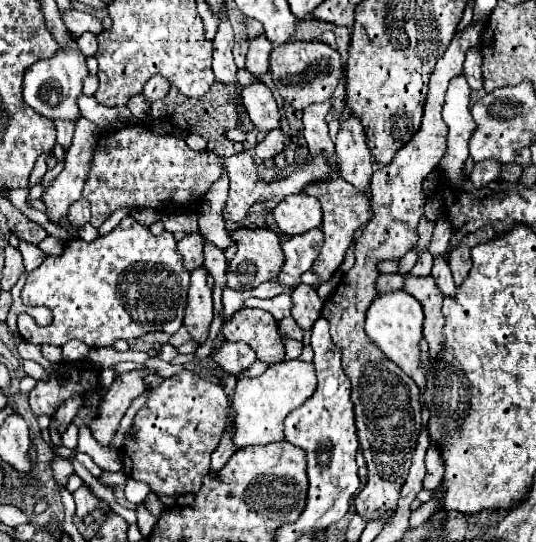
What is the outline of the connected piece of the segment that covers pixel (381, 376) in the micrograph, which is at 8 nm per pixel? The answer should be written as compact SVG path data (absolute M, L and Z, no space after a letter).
M486 19L472 21L464 31L458 31L454 35L448 51L438 59L428 85L428 99L424 105L422 125L416 131L416 135L400 151L396 151L392 163L384 165L372 175L370 195L374 217L362 229L362 235L354 243L354 267L342 275L338 287L334 289L332 297L324 301L322 309L322 317L326 317L330 323L332 341L342 349L342 367L352 381L352 403L356 411L358 441L368 467L368 483L356 495L354 507L356 513L362 515L366 521L380 519L386 523L394 515L400 489L406 481L412 463L414 443L422 429L420 389L412 377L406 377L406 373L400 367L394 367L394 363L390 363L386 355L382 355L382 351L378 351L378 347L370 341L370 337L364 331L366 311L378 295L378 263L402 259L418 241L418 221L424 215L426 203L422 181L428 177L432 169L438 167L446 151L448 127L442 119L444 95L450 79L462 75L466 51L480 43L484 27Z

